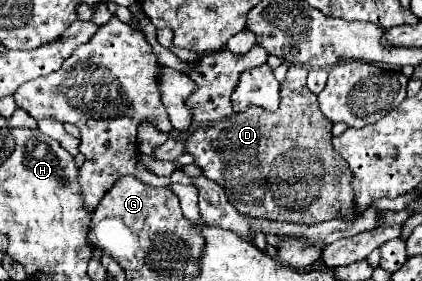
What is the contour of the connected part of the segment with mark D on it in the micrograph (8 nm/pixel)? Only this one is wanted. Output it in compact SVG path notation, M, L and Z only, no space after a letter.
M289 66L287 78L281 82L281 104L279 104L277 112L265 112L265 110L261 110L261 106L251 106L245 112L235 112L227 120L219 120L215 126L197 128L187 138L181 138L187 154L191 154L195 158L195 164L201 168L203 176L207 176L213 182L217 182L225 190L227 200L245 216L267 218L267 220L285 220L285 222L297 222L297 224L319 224L323 220L333 220L333 218L349 218L349 220L355 218L355 214L353 214L353 188L351 188L349 164L341 158L341 154L337 154L333 150L333 146L331 146L331 122L321 114L317 96L307 88L305 78L307 78L307 68L305 66Z

